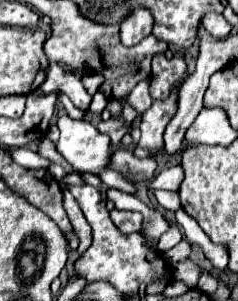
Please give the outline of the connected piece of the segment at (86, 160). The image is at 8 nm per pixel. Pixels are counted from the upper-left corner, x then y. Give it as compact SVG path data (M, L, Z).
M69 115L65 117L59 117L59 123L57 123L59 131L61 131L61 137L57 141L57 151L63 155L63 159L73 167L75 173L83 175L83 173L93 173L101 179L101 191L109 191L109 189L119 189L119 191L125 191L125 193L135 193L135 185L123 177L119 171L109 171L109 161L111 161L111 143L109 143L109 135L101 133L95 125L91 125L89 121L81 119L81 121L75 121L71 119Z

